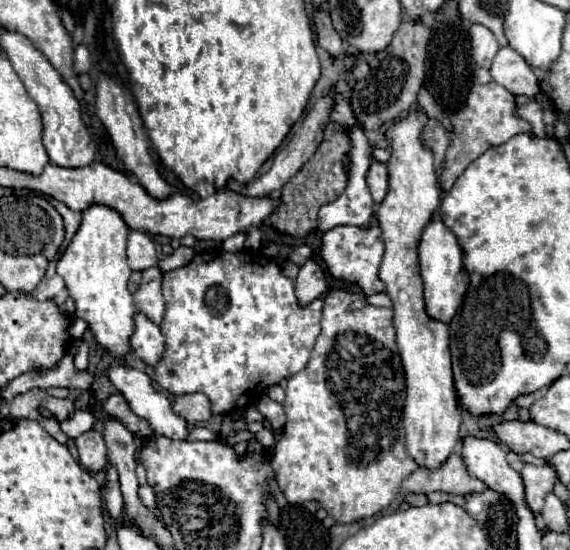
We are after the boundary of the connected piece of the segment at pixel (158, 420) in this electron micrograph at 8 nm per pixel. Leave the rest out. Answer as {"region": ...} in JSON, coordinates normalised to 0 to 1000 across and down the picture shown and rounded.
{"region":[[[196,660],[186,671],[186,685],[221,722],[228,744],[242,758],[249,758],[249,762],[256,762],[263,769],[263,776],[270,780],[274,791],[288,791],[288,795],[298,795],[298,798],[323,798],[326,795],[326,787],[330,787],[326,765],[302,747],[298,722],[288,718],[288,715],[281,715],[277,707],[270,707],[270,700],[267,700],[267,693],[263,693],[263,685],[256,678],[239,675],[239,671],[228,671],[228,667],[218,667],[218,664]]]}

